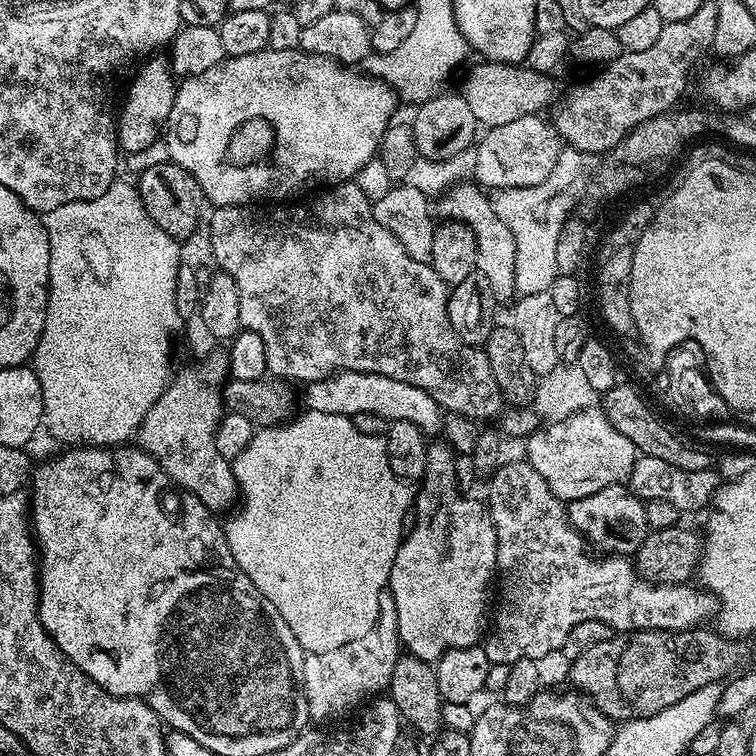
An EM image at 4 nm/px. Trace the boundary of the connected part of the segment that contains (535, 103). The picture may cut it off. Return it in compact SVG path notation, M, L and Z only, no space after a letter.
M479 63L469 70L462 94L466 102L470 102L470 111L474 113L477 125L485 129L506 126L506 122L543 113L543 108L551 102L552 95L553 100L557 95L556 84L549 73L518 64Z

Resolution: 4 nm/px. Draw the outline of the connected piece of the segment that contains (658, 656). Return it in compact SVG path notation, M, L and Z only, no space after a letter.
M701 626L686 632L622 632L612 635L606 642L594 642L594 646L582 650L582 654L571 661L572 669L568 672L572 679L571 687L587 696L602 714L614 722L650 718L666 710L666 706L682 702L686 694L694 694L694 690L699 687L727 681L733 673L745 667L744 659L748 656L749 644L747 639L721 636L719 631L707 632L706 629Z

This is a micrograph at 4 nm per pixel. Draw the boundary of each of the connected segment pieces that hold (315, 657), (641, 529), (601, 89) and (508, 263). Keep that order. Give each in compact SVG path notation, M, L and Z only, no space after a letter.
M384 589L378 594L378 616L374 625L361 638L338 646L336 650L305 655L303 684L309 719L313 723L332 720L362 700L367 701L375 694L385 691L401 655L401 646L394 596L391 591Z
M627 483L611 484L598 494L567 501L568 520L593 549L604 554L631 557L646 542L649 534L645 501L632 493Z
M706 2L690 18L665 24L654 46L637 52L624 52L614 62L603 65L597 76L576 84L564 97L554 123L556 133L569 148L593 154L607 154L620 139L642 122L663 112L671 112L681 103L680 95L688 84L688 71L699 56L709 55L714 42L718 11Z
M461 182L447 188L439 197L438 212L444 220L457 220L465 224L474 232L474 238L478 242L478 258L476 259L476 271L480 272L490 282L492 291L515 297L517 295L514 282L514 234L510 234L506 222L498 218L494 210L489 193L472 182Z

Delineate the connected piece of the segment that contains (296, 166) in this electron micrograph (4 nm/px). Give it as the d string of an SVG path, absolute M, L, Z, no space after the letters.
M270 47L263 52L254 54L242 54L241 56L228 56L218 66L210 66L202 74L183 77L177 83L174 106L168 115L166 125L166 143L169 148L171 163L182 166L198 182L198 186L204 191L204 199L209 205L216 208L225 208L231 204L247 205L249 202L256 202L259 196L268 196L271 192L277 192L284 196L287 192L296 192L307 184L334 185L341 182L351 181L377 155L380 140L385 130L393 123L392 115L396 112L398 97L383 80L369 76L360 70L353 70L351 67L339 64L325 56L309 56L307 52L299 50L276 50Z

